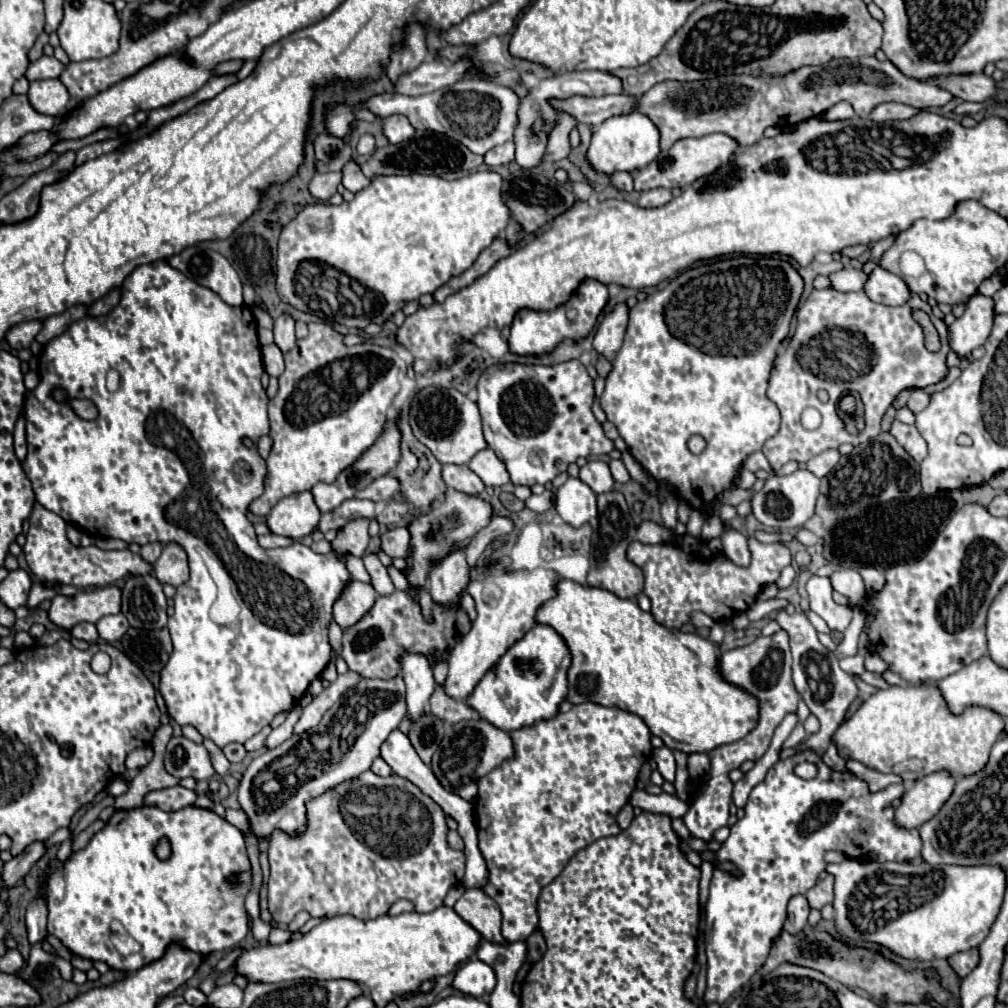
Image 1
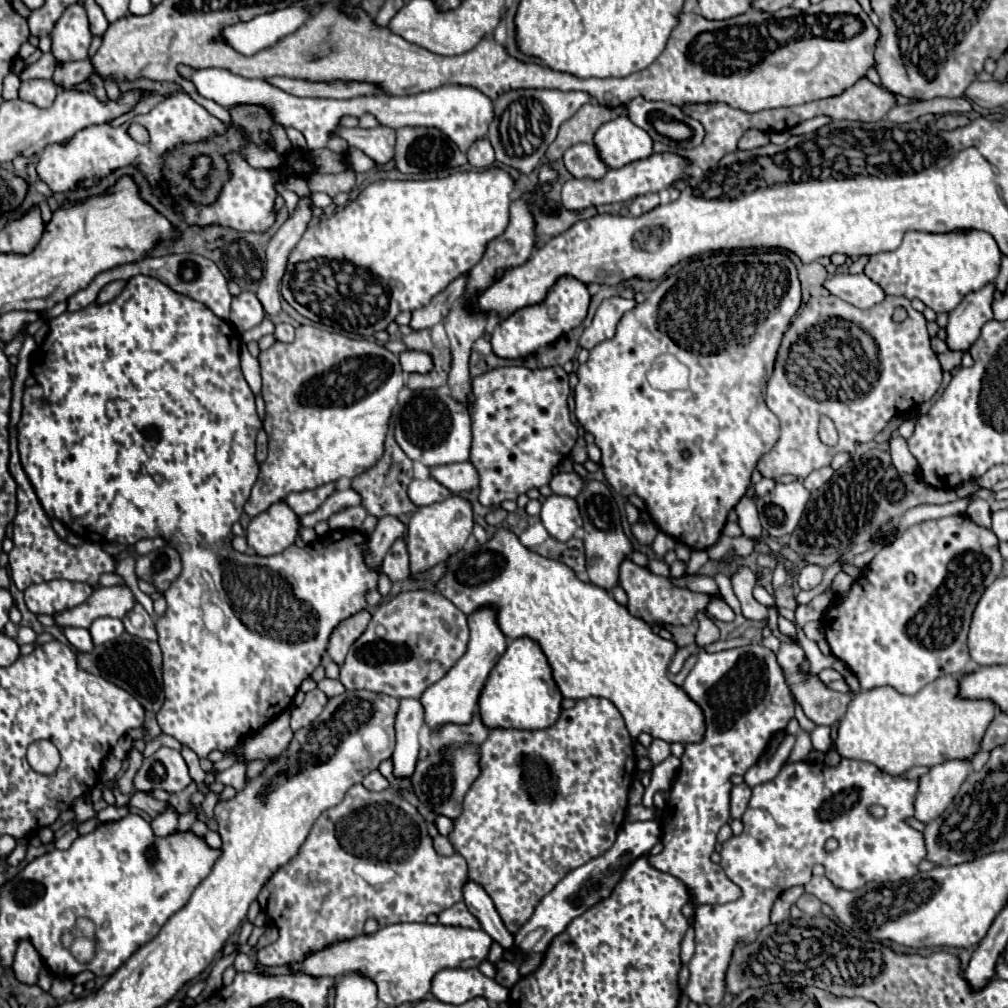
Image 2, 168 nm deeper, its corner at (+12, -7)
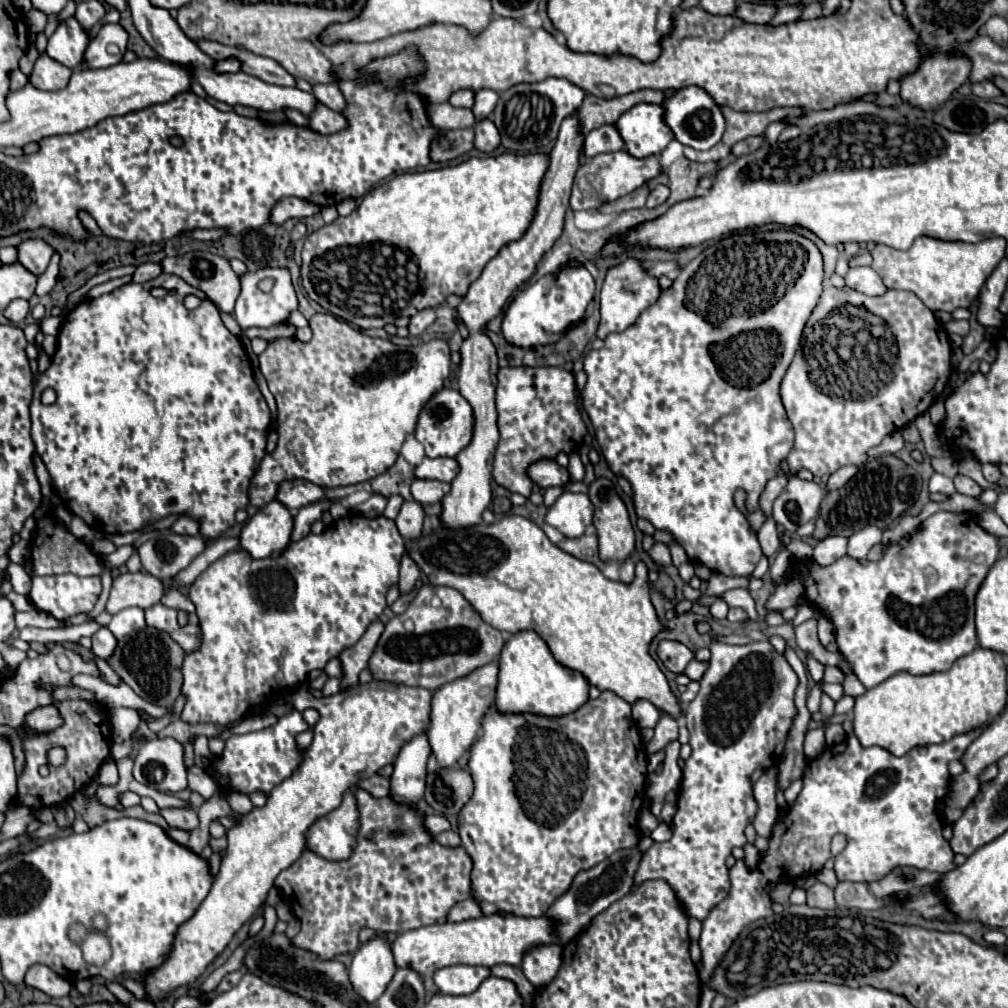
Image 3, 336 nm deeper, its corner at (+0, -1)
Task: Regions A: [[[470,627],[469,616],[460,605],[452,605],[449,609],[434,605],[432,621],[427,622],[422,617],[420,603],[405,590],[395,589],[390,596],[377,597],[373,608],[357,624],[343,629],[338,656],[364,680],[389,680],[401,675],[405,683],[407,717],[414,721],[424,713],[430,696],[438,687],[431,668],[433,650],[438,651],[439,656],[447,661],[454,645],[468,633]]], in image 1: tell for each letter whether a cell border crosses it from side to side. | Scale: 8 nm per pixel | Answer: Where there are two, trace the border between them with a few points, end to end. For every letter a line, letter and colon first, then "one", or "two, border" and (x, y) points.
A: two, border (431, 664), (418, 651), (407, 650), (399, 658), (401, 674)

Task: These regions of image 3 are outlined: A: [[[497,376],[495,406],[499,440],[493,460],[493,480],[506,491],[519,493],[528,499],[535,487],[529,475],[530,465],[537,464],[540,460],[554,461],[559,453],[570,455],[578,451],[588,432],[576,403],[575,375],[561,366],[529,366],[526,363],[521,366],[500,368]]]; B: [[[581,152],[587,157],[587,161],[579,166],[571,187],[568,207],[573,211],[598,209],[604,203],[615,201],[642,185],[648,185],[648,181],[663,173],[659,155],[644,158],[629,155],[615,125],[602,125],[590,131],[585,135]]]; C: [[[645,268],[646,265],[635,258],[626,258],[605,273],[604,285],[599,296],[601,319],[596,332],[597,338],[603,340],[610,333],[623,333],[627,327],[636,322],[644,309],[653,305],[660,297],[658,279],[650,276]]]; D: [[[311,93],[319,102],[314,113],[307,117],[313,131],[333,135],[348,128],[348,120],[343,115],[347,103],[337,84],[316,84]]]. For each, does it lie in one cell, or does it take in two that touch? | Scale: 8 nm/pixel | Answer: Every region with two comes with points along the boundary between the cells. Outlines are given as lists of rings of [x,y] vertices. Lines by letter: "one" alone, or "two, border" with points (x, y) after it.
A: one
B: two, border (624, 149), (604, 152), (587, 160)
C: one
D: two, border (319, 104), (325, 104), (338, 112), (342, 112)

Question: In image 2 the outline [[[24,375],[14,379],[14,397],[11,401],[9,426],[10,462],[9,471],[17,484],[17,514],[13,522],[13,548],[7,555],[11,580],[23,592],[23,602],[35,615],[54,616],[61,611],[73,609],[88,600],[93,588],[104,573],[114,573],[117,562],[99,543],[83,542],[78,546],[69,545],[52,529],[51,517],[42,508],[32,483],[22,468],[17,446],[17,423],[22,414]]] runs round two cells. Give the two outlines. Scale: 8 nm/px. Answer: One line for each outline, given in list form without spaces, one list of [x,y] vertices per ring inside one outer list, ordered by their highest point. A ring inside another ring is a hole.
[[[18,375],[14,379],[14,397],[11,401],[11,414],[9,426],[10,462],[9,471],[17,484],[17,514],[13,522],[13,548],[7,555],[9,560],[9,572],[11,580],[19,591],[24,592],[30,585],[52,580],[68,580],[88,583],[92,588],[98,586],[98,580],[104,573],[114,573],[117,562],[113,556],[105,551],[99,543],[83,542],[78,546],[69,545],[61,539],[52,529],[51,517],[42,508],[40,498],[36,496],[32,483],[22,468],[17,446],[17,423],[22,414],[22,399],[24,391],[24,375]]]
[[[52,580],[33,584],[23,592],[23,602],[35,615],[54,616],[88,600],[93,588],[88,583]]]

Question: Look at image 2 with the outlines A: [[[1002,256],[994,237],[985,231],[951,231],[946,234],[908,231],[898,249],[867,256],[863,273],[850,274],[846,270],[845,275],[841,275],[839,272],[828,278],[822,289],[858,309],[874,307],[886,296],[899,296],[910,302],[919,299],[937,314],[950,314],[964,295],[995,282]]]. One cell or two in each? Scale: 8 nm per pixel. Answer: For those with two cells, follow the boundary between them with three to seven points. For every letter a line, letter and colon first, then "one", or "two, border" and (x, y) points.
A: two, border (863, 273), (871, 278), (886, 295)

